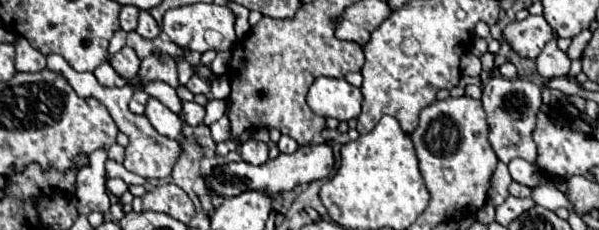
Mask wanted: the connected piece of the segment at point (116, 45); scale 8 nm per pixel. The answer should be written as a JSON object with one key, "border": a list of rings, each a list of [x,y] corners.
{"border":[[[118,30],[116,34],[114,34],[114,38],[110,40],[110,48],[108,48],[108,60],[116,54],[116,52],[120,52],[122,50],[122,46],[126,44],[124,42],[126,40],[126,32],[124,30]]]}

